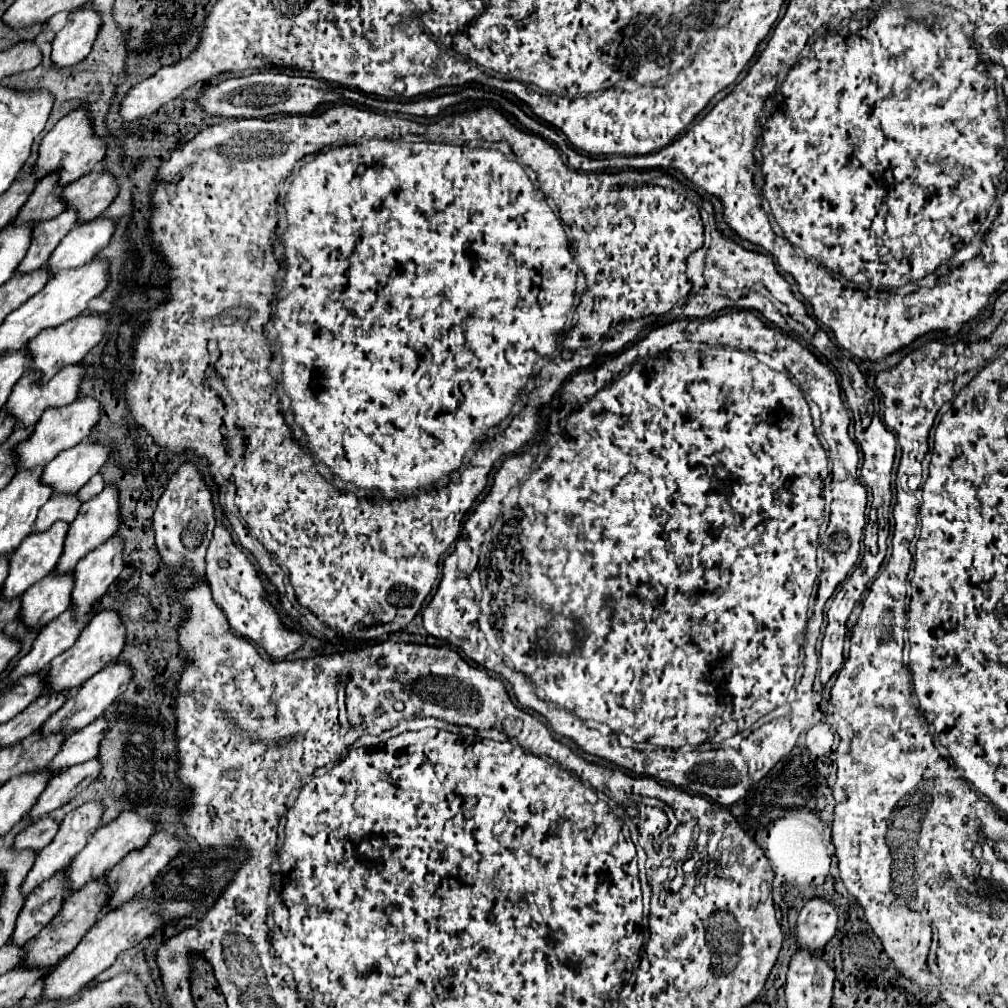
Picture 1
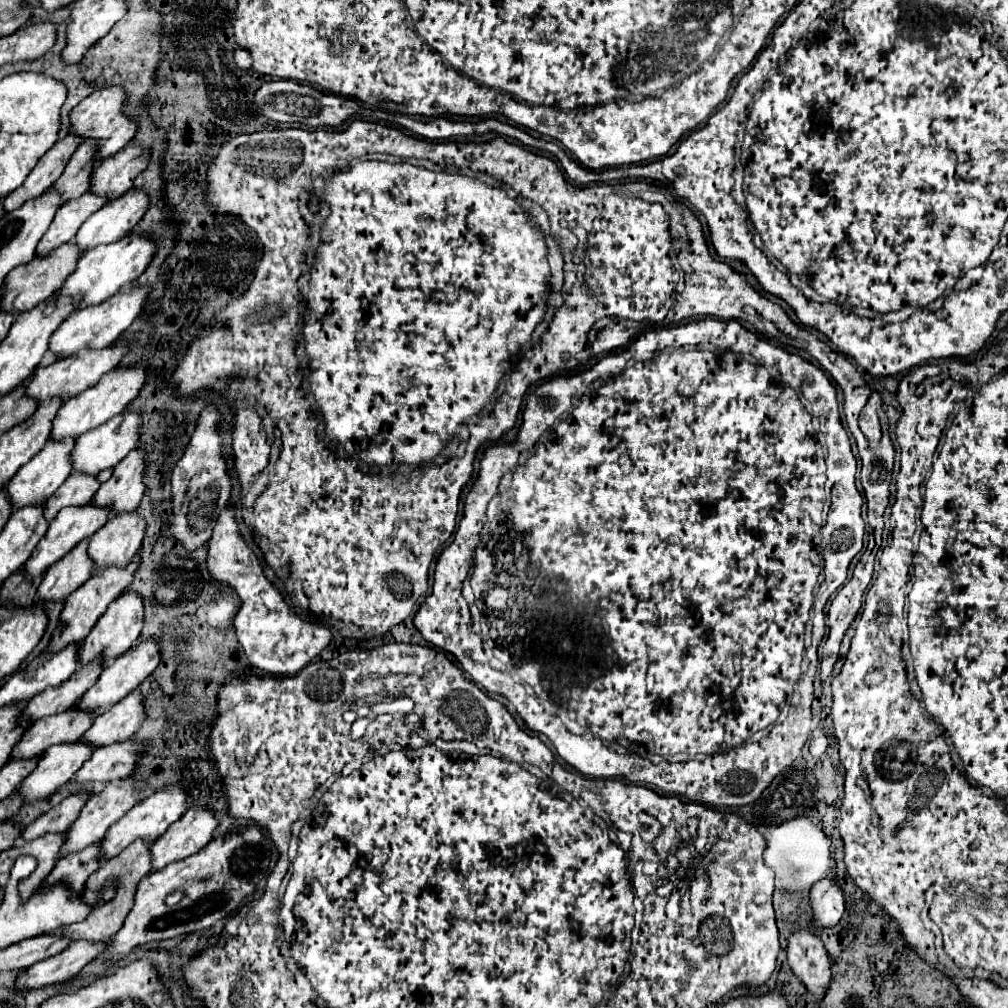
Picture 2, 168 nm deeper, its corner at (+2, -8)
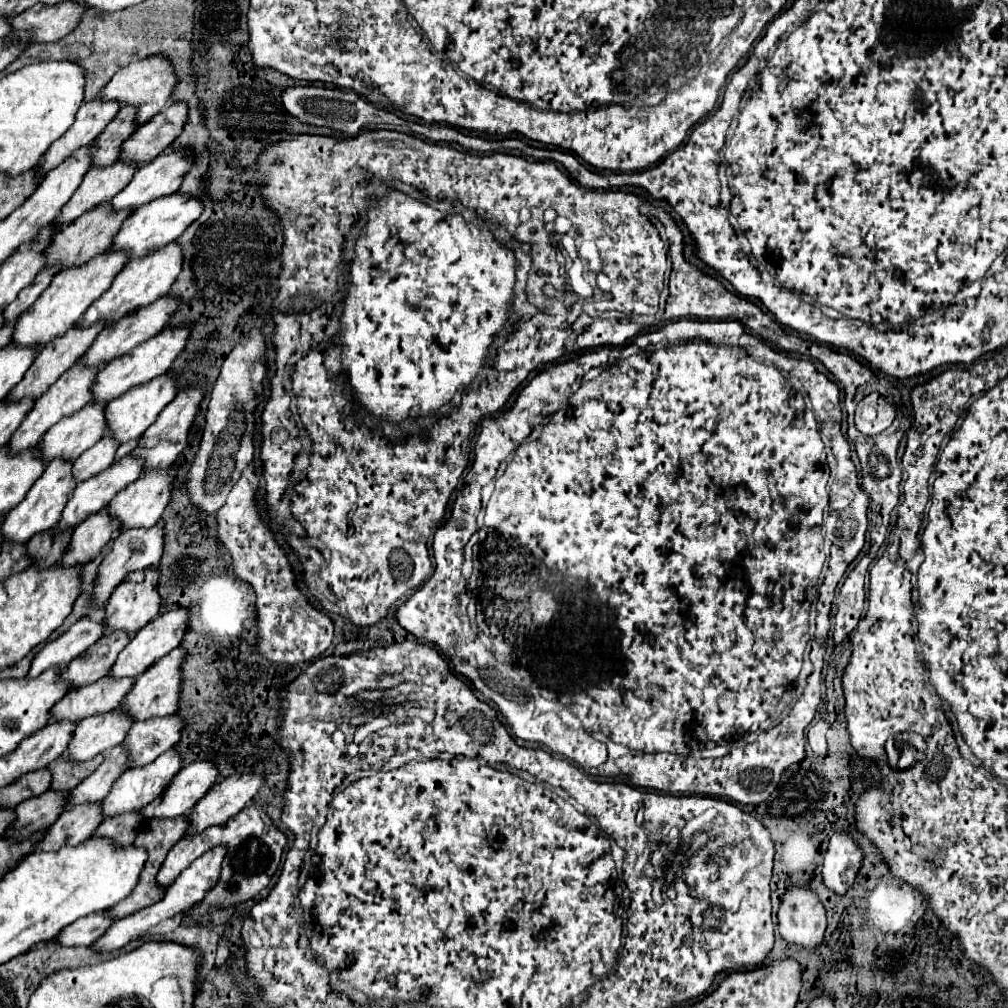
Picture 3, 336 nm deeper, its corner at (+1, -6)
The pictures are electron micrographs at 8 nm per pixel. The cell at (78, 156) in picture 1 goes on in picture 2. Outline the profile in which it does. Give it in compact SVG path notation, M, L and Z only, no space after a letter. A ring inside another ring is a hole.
M110 85L110 87L102 87L98 91L94 91L92 95L88 95L84 101L80 101L72 115L72 133L78 133L82 139L98 139L100 143L100 159L106 159L110 155L114 155L116 151L124 149L136 135L138 129L138 121L128 117L124 113L124 103L126 103L128 95L126 89L122 89L120 85Z

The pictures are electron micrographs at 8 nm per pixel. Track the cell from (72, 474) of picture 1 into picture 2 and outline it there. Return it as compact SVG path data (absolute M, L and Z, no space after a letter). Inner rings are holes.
M126 411L114 415L114 419L108 419L106 423L102 423L102 427L96 427L94 431L80 435L76 441L76 449L72 451L74 471L98 475L102 469L116 467L116 463L122 461L136 447L140 429L142 429L142 415L138 411Z

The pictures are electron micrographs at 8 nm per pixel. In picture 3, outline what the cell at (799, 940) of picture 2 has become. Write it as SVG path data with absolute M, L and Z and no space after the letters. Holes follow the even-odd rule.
M791 887L777 913L779 933L787 943L809 951L823 943L827 919L825 909L809 887Z

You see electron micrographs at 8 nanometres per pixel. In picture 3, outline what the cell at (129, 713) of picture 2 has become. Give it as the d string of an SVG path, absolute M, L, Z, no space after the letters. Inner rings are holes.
M175 647L163 661L157 661L147 673L139 675L135 679L135 685L125 695L125 699L119 703L119 713L129 717L131 721L147 721L151 717L165 717L167 715L167 701L169 701L169 713L175 713L177 701L179 701L179 665L183 663L183 647Z

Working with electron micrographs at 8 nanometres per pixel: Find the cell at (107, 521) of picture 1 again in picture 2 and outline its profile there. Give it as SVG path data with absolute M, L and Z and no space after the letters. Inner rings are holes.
M138 449L130 451L114 467L114 475L100 485L92 501L96 505L112 505L112 513L134 511L140 505L146 491L144 471L146 471L146 455L142 455L142 451Z

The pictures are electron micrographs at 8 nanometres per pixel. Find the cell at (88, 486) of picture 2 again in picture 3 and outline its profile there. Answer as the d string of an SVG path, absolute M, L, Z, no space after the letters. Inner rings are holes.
M97 441L97 445L93 445L91 449L87 449L87 453L83 453L83 457L79 457L79 461L75 461L73 465L73 479L75 483L83 483L99 473L103 473L117 451L119 445L111 445L111 441Z

